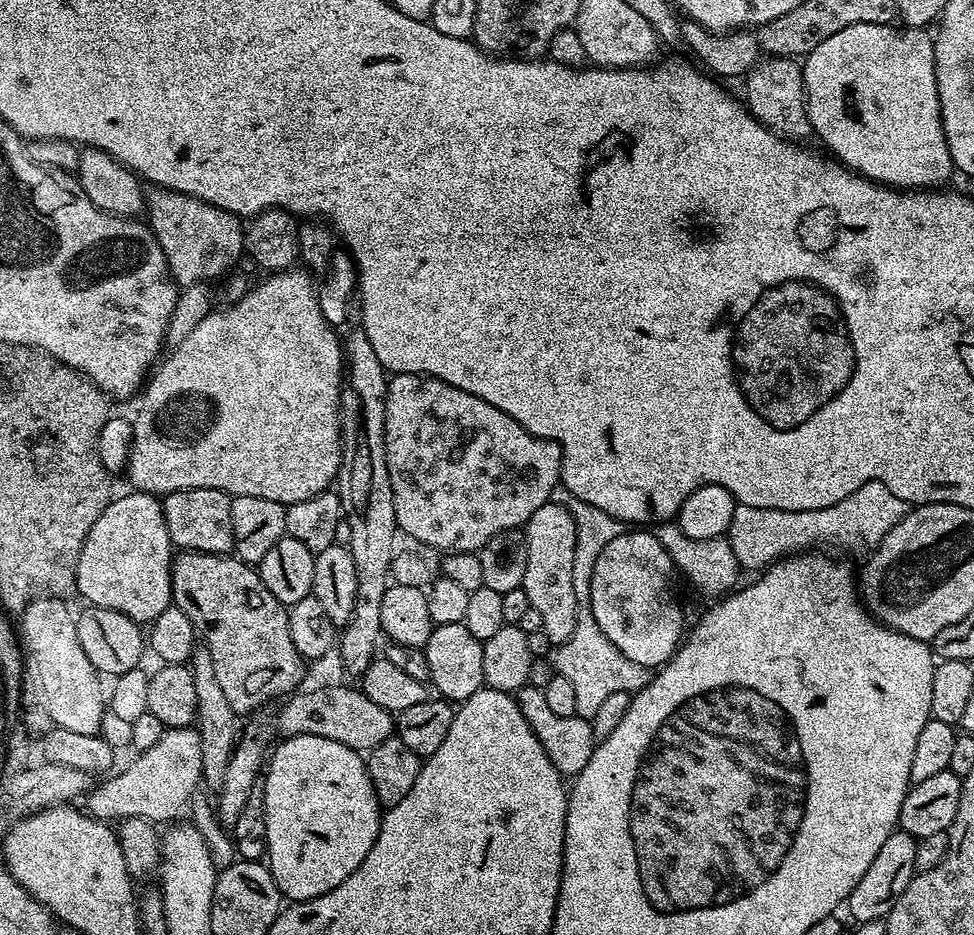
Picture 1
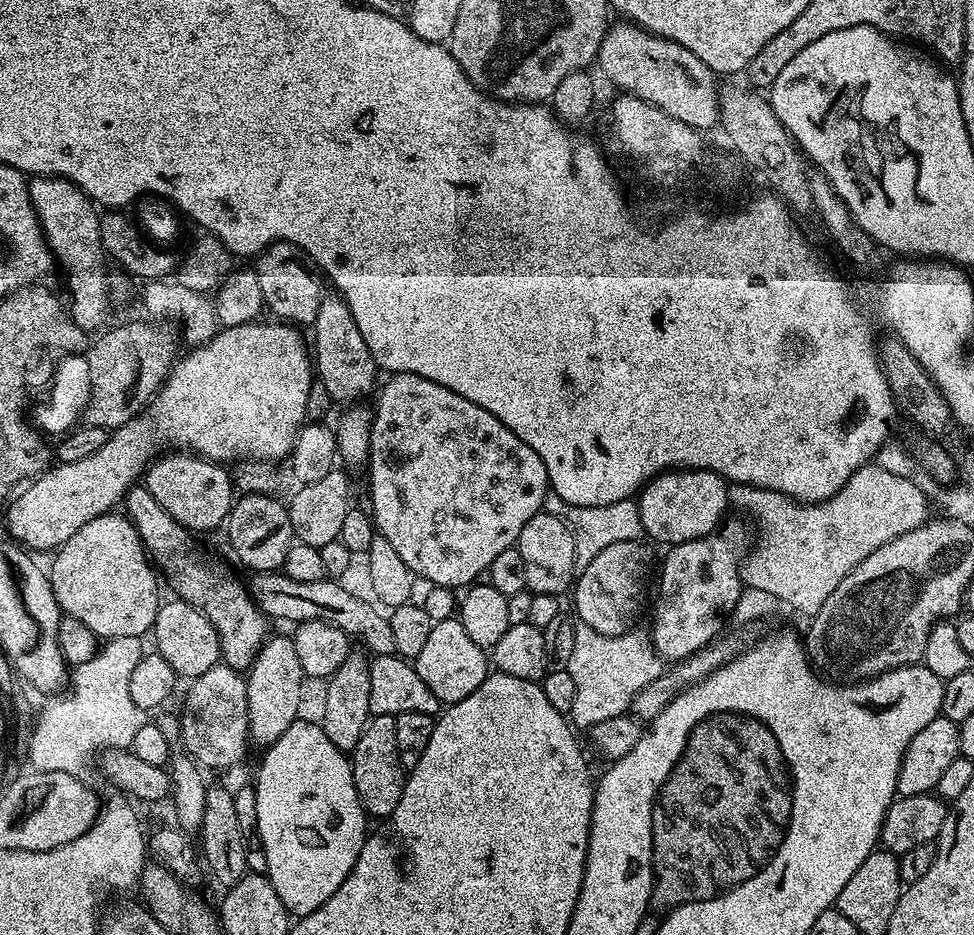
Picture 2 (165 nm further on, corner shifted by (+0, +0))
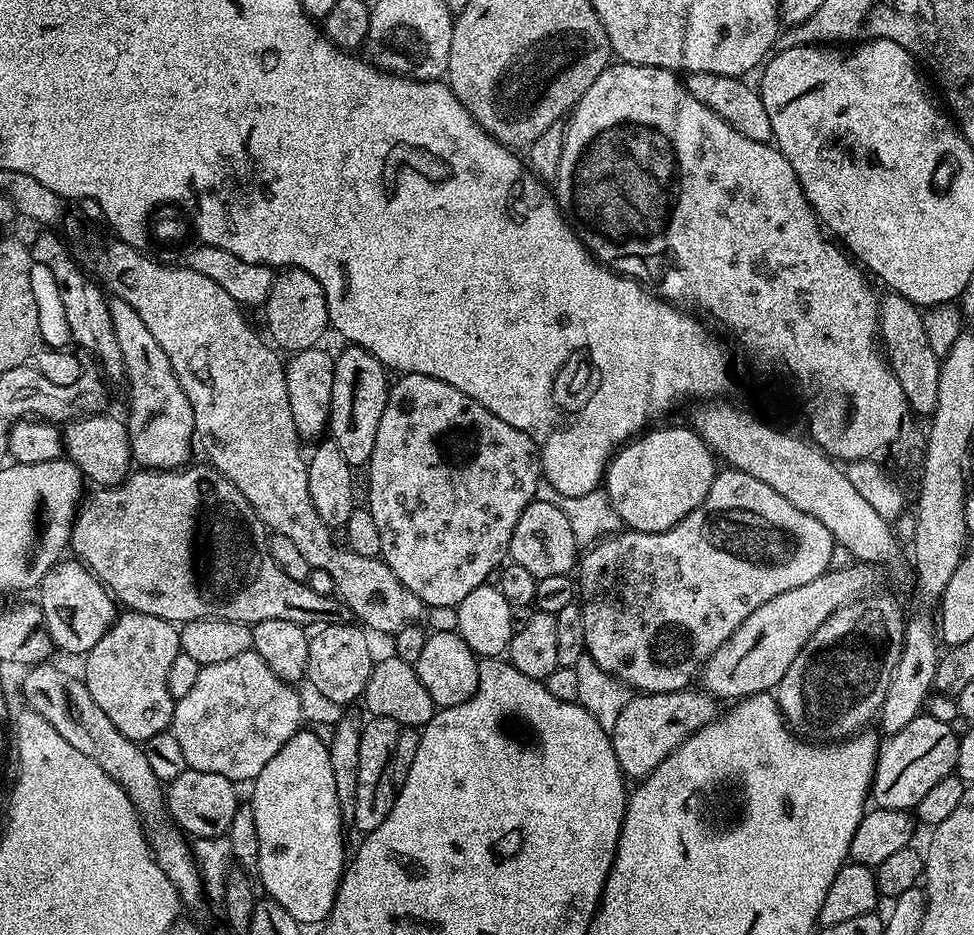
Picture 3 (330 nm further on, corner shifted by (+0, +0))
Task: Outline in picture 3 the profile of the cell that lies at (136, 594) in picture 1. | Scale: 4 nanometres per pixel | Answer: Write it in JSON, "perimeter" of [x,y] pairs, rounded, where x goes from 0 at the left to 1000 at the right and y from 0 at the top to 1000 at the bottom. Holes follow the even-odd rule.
{"perimeter":[[[66,597],[59,601],[57,604],[43,618],[43,622],[39,627],[41,633],[41,646],[39,652],[45,658],[45,673],[51,678],[54,694],[71,697],[79,704],[85,703],[97,691],[97,687],[101,687],[101,682],[105,682],[105,678],[109,678],[109,674],[113,674],[113,670],[119,663],[121,658],[121,646],[114,633],[107,628],[102,618],[87,607],[81,599],[77,597]]]}

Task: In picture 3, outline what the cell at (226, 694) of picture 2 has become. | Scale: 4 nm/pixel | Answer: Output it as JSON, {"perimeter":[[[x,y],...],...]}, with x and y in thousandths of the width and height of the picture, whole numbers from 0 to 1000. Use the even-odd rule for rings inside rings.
{"perimeter":[[[259,694],[236,704],[235,707],[208,711],[194,741],[181,750],[175,781],[186,797],[193,820],[226,828],[240,836],[257,836],[269,826],[273,816],[285,806],[285,802],[301,785],[309,780],[311,772],[306,738],[295,728],[285,725],[262,694]]]}

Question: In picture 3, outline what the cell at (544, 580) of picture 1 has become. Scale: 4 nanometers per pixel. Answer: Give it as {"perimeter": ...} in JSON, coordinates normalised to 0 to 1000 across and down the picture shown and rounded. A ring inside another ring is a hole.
{"perimeter":[[[547,535],[540,545],[536,545],[532,563],[528,563],[528,571],[522,581],[522,595],[525,602],[544,610],[550,620],[566,618],[569,614],[584,615],[593,603],[593,583],[581,551],[570,540]]]}

